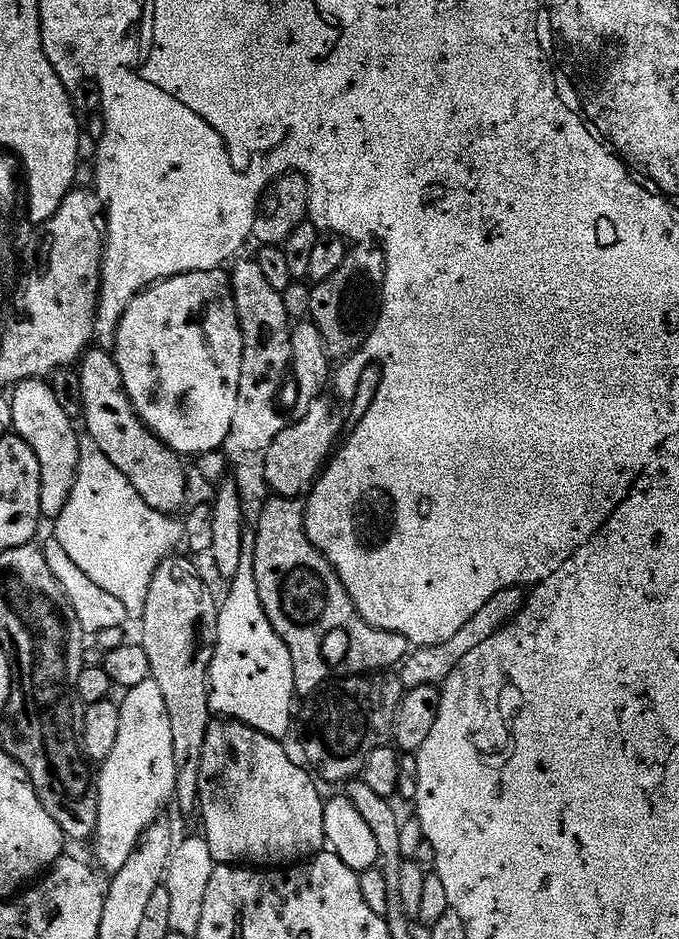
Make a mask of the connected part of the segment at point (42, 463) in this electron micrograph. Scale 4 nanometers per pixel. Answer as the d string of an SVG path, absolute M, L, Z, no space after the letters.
M43 379L23 380L11 389L14 410L12 423L15 435L25 440L34 450L40 467L40 514L45 521L55 522L62 514L76 481L80 461L80 436L73 417L66 414L62 402L54 398L51 383Z

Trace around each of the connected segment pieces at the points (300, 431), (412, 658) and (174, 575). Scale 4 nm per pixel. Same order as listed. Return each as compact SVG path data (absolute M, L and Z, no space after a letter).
M321 398L315 400L308 413L295 422L297 424L289 423L282 430L282 434L274 438L274 442L262 456L263 483L280 498L296 498L305 490L311 489L341 439L340 427L344 424L344 416L336 409L334 401Z
M503 588L501 592L494 594L494 598L490 598L490 602L486 602L486 606L482 606L482 610L478 610L478 614L474 614L474 618L470 618L470 622L466 622L466 626L462 626L462 630L458 630L458 634L454 634L454 638L450 638L450 642L409 651L404 663L398 668L398 675L405 689L443 685L445 678L456 669L458 662L462 662L462 658L466 658L466 654L470 654L470 650L474 650L474 646L482 646L486 638L516 619L516 615L524 608L524 602L520 592Z
M164 560L154 570L154 578L150 582L150 594L146 594L146 610L142 627L144 637L142 643L146 650L146 658L150 658L150 679L158 682L158 690L162 690L162 698L166 698L166 714L170 714L170 734L174 734L174 762L176 763L175 803L180 803L184 812L195 813L200 795L200 767L202 766L202 750L204 739L208 733L210 713L208 711L208 671L216 653L216 618L218 600L212 597L210 589L204 585L202 577L188 560Z

